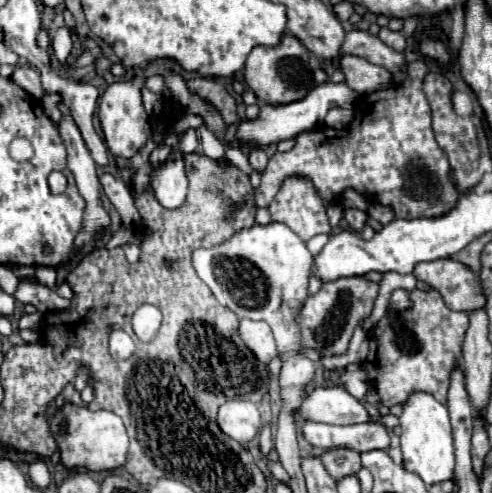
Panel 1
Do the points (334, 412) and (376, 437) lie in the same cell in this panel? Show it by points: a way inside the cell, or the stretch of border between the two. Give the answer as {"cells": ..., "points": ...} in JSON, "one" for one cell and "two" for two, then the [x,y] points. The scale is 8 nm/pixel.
{"cells":"two","points":[[307,420],[322,423],[331,423],[334,425],[341,426],[371,422]]}

